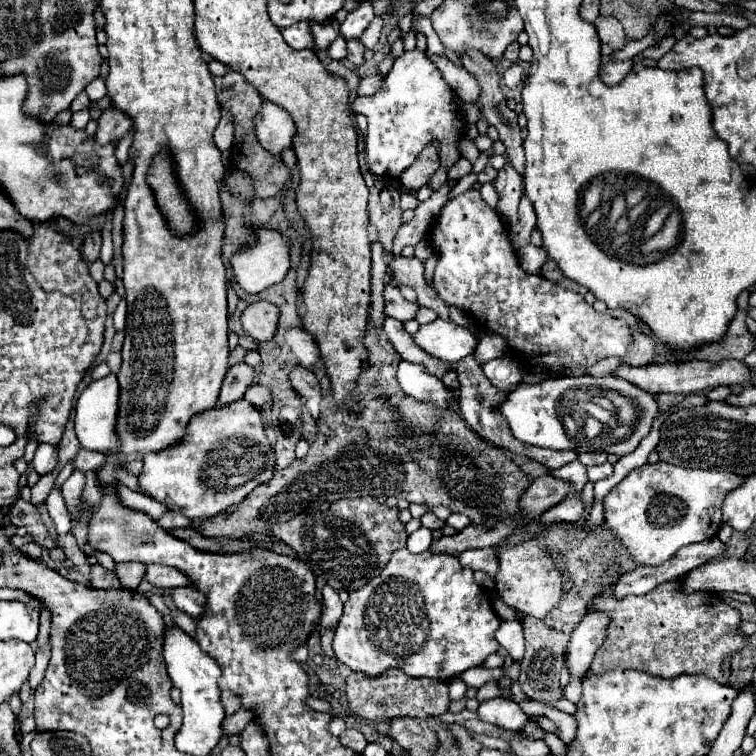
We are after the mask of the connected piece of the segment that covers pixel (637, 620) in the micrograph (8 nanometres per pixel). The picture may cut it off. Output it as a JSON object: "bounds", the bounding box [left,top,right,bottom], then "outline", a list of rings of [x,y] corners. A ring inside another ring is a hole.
{"bounds":[589,564,749,684],"outline":[[[611,564],[607,572],[603,574],[603,586],[601,590],[589,600],[589,608],[603,612],[609,616],[609,626],[607,626],[607,638],[603,646],[597,650],[591,672],[607,672],[615,668],[631,668],[639,672],[647,672],[651,676],[659,678],[677,678],[681,674],[703,674],[719,684],[729,682],[731,676],[731,656],[739,652],[745,642],[749,640],[747,634],[741,632],[741,614],[739,610],[731,608],[727,602],[723,602],[717,594],[713,592],[691,592],[687,594],[681,586],[681,578],[675,578],[667,582],[667,586],[657,586],[653,592],[645,596],[627,596],[627,598],[615,598],[611,594],[611,586],[619,580],[619,564]]]}

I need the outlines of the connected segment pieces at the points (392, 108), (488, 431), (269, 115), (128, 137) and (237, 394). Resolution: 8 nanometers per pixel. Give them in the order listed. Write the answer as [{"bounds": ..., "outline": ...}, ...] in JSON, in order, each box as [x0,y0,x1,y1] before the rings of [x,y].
[{"bounds":[355,50,465,178],"outline":[[[421,50],[403,52],[377,94],[355,98],[355,112],[365,114],[369,120],[365,138],[367,164],[371,172],[379,176],[399,178],[429,142],[441,142],[441,164],[447,168],[461,156],[457,146],[463,136],[461,130],[465,128],[465,120],[461,120],[457,106],[453,104],[451,88],[445,78],[441,78],[437,66]]]},{"bounds":[457,354,579,470],"outline":[[[473,354],[467,356],[467,358],[463,358],[463,360],[457,364],[457,376],[459,376],[459,384],[461,384],[461,398],[459,398],[461,416],[463,416],[465,424],[467,424],[481,440],[491,442],[491,444],[497,446],[497,448],[505,448],[505,450],[509,450],[509,452],[513,452],[513,454],[521,454],[521,456],[533,458],[533,460],[541,462],[543,466],[547,466],[549,470],[557,470],[557,468],[569,464],[571,460],[575,460],[575,458],[579,456],[575,450],[549,450],[549,448],[537,448],[537,446],[527,446],[525,442],[519,442],[519,440],[511,434],[509,426],[505,424],[505,420],[503,420],[501,414],[499,414],[499,406],[501,406],[501,402],[505,400],[507,394],[501,392],[501,390],[497,390],[497,388],[485,378],[485,374],[481,372],[481,366],[479,366],[479,362],[475,360]]]},{"bounds":[255,102,295,156],"outline":[[[263,102],[261,112],[255,118],[255,128],[257,128],[257,140],[267,152],[283,156],[285,150],[293,148],[295,124],[283,108],[271,102]]]},{"bounds":[115,127,134,164],"outline":[[[132,127],[117,145],[115,156],[119,164],[124,164],[129,159],[129,148],[133,141],[133,134],[134,130]]]},{"bounds":[219,362,255,404],"outline":[[[245,362],[231,366],[223,380],[223,386],[221,386],[219,404],[231,404],[235,400],[241,400],[247,386],[253,384],[253,378],[255,378],[255,370],[251,366],[247,366]]]}]

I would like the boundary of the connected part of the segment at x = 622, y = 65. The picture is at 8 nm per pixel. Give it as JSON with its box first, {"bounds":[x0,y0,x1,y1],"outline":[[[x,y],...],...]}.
{"bounds":[599,60,633,86],"outline":[[[627,60],[627,62],[609,62],[609,64],[603,64],[601,70],[599,70],[599,78],[603,80],[605,86],[615,86],[615,84],[619,84],[619,82],[631,72],[631,66],[633,66],[631,60]]]}

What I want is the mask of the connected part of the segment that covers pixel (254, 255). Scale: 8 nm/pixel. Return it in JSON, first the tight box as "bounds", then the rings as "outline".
{"bounds":[231,230,289,294],"outline":[[[257,230],[257,242],[241,248],[231,266],[237,282],[249,294],[257,294],[281,282],[289,270],[287,240],[275,230]]]}

